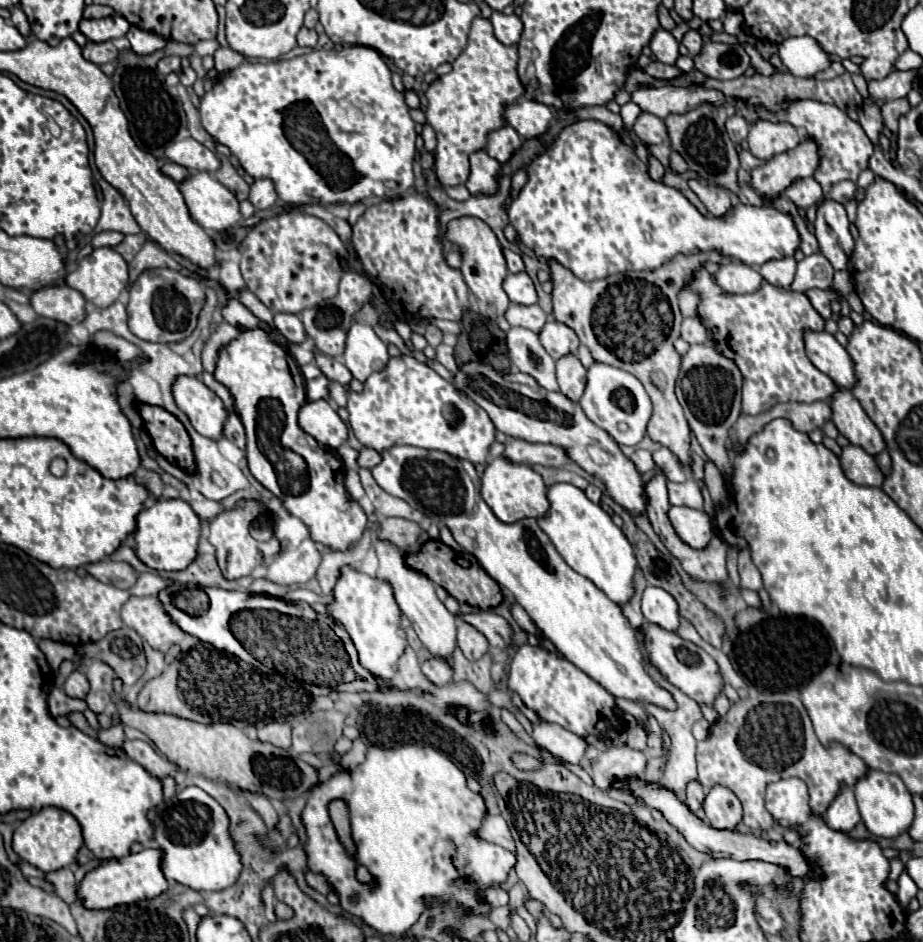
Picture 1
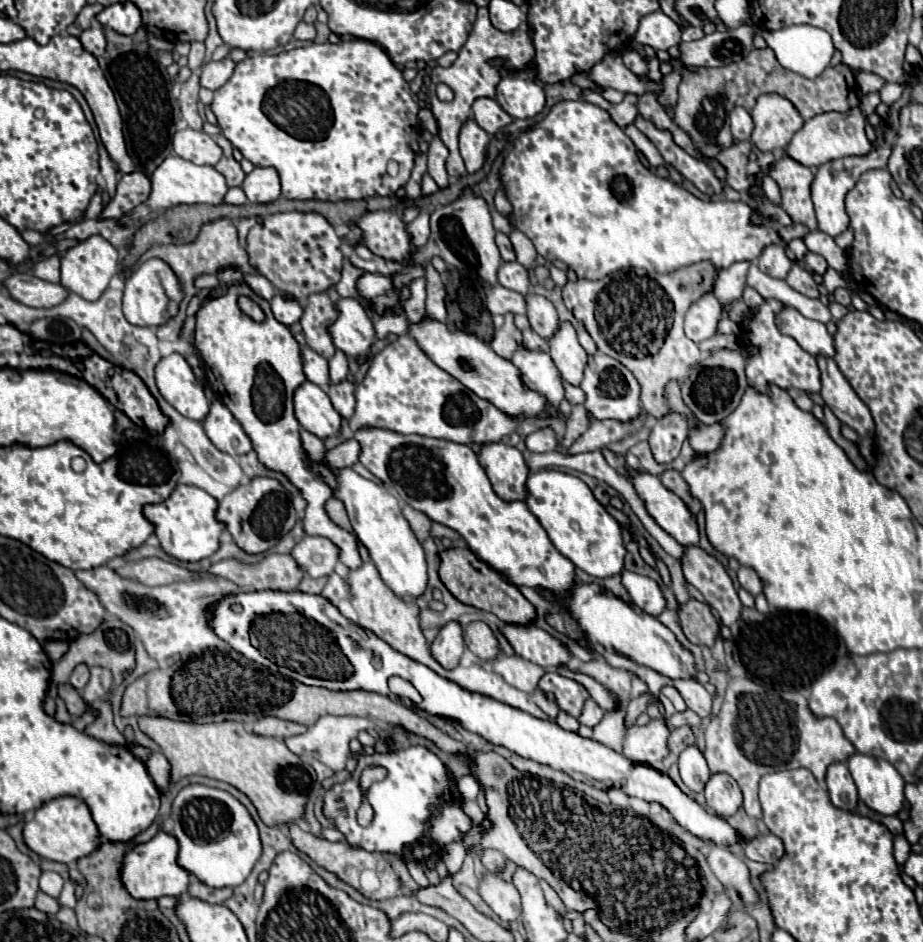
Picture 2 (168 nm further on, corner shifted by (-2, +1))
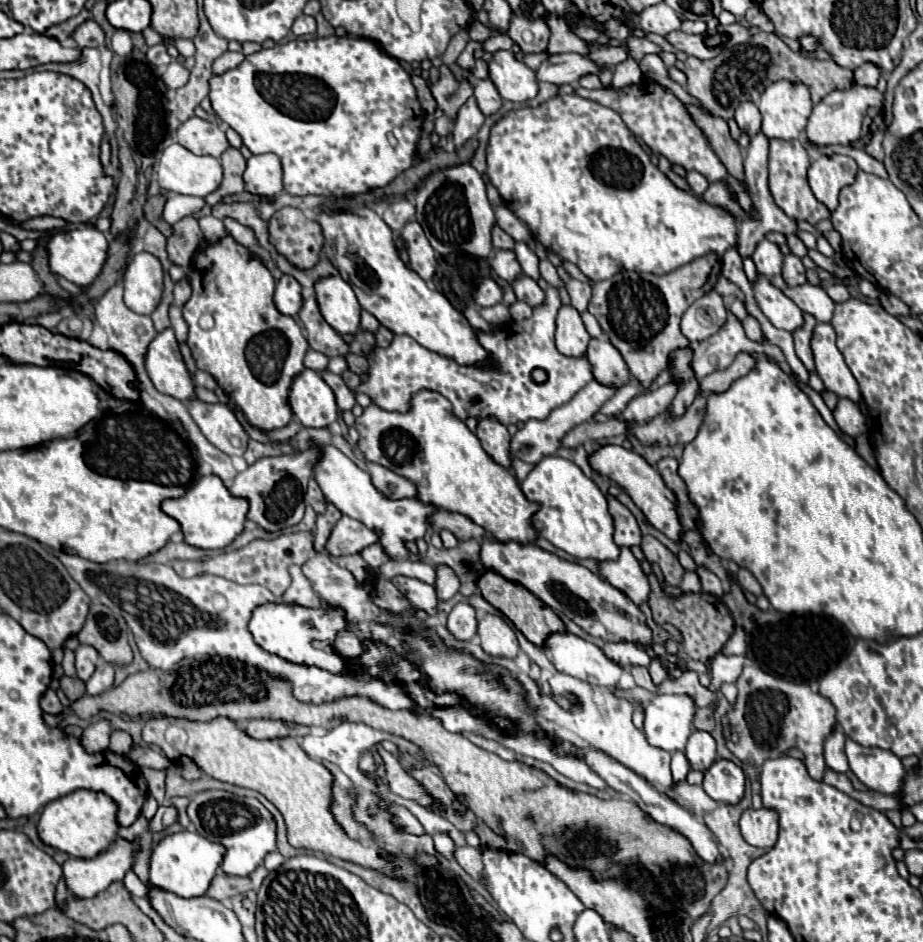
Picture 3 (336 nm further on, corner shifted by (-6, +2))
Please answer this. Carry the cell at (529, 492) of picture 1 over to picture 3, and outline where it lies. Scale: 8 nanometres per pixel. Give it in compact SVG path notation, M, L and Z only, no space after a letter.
M486 416L478 420L476 436L494 462L510 468L510 434L504 424L498 424L498 420L494 420L492 416Z

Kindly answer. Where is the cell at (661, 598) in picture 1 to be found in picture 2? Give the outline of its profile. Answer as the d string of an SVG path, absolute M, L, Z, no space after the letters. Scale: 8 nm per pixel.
M622 571L622 583L628 589L632 603L638 605L648 615L658 617L666 609L666 599L654 579L630 571Z

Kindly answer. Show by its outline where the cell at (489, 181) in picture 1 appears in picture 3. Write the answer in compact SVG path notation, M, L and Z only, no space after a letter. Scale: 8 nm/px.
M470 96L470 100L466 100L466 104L462 104L462 108L458 110L458 116L454 120L452 132L448 134L448 140L454 142L456 148L460 148L466 140L470 140L478 128L484 124L484 114L480 112L474 96Z

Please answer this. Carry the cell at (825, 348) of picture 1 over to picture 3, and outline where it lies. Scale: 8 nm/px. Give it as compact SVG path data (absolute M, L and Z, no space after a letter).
M758 274L752 290L758 308L776 328L794 332L798 326L802 326L802 310L780 288L774 288L774 284L770 284L770 278Z

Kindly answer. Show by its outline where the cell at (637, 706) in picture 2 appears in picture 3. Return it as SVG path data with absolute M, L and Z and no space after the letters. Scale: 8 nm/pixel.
M654 656L654 658L652 658L652 662L650 662L650 674L652 674L652 680L654 680L656 684L660 684L662 680L668 678L670 670L664 666L664 658L662 658L662 656Z

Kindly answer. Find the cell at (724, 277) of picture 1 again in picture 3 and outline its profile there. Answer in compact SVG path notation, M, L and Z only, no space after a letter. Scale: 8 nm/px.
M774 276L772 284L778 286L788 298L794 300L794 304L802 310L812 314L818 322L830 322L832 320L832 312L834 312L834 302L832 298L826 294L826 290L822 286L814 286L814 284L802 284L796 288L790 288L784 284L782 276Z

